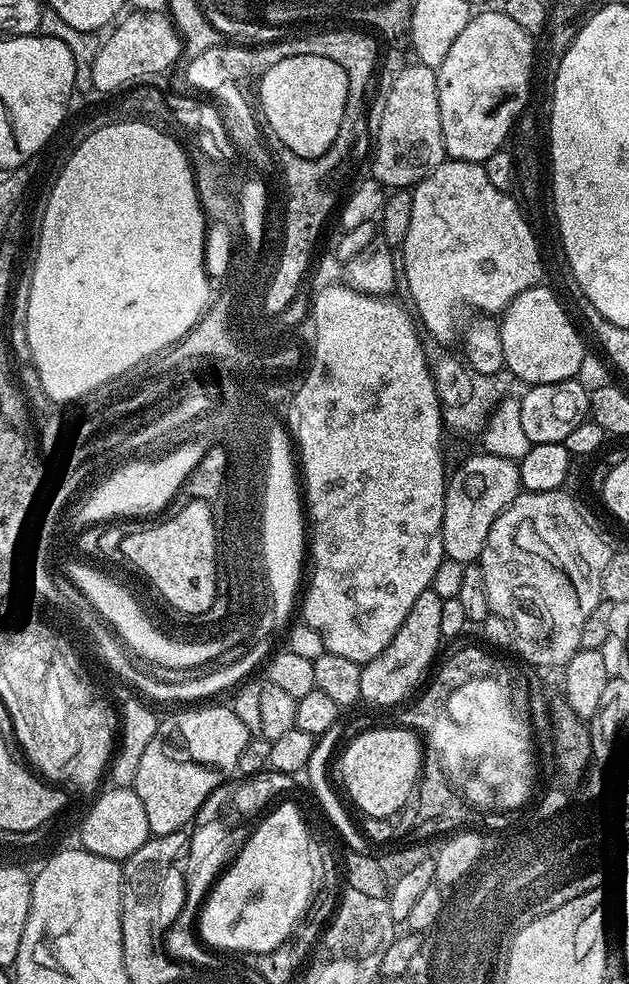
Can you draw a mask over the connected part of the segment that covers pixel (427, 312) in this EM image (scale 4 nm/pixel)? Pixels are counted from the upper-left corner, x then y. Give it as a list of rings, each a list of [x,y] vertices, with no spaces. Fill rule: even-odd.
[[[445,159],[425,180],[415,185],[411,193],[410,230],[402,245],[404,276],[408,279],[411,303],[414,308],[416,303],[415,311],[423,327],[428,327],[438,339],[455,338],[456,303],[477,308],[480,312],[500,314],[520,294],[543,281],[540,280],[544,276],[544,260],[540,257],[542,244],[537,240],[525,209],[519,203],[516,205],[509,193],[498,190],[498,186],[486,178],[483,164]]]

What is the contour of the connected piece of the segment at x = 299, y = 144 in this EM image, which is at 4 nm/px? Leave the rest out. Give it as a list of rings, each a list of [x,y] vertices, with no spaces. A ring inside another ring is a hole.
[[[298,54],[297,56],[283,58],[280,62],[264,69],[259,80],[260,106],[258,104],[258,108],[263,119],[268,119],[273,134],[281,140],[280,144],[304,159],[318,159],[325,155],[338,136],[339,126],[342,125],[343,112],[346,110],[348,79],[342,70],[342,66],[338,66],[338,62],[334,62],[325,56]]]

